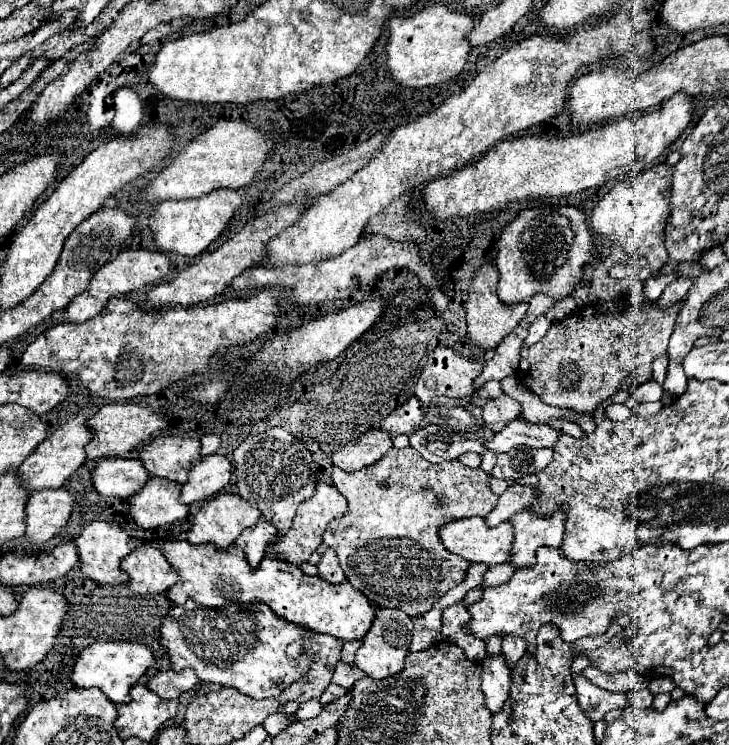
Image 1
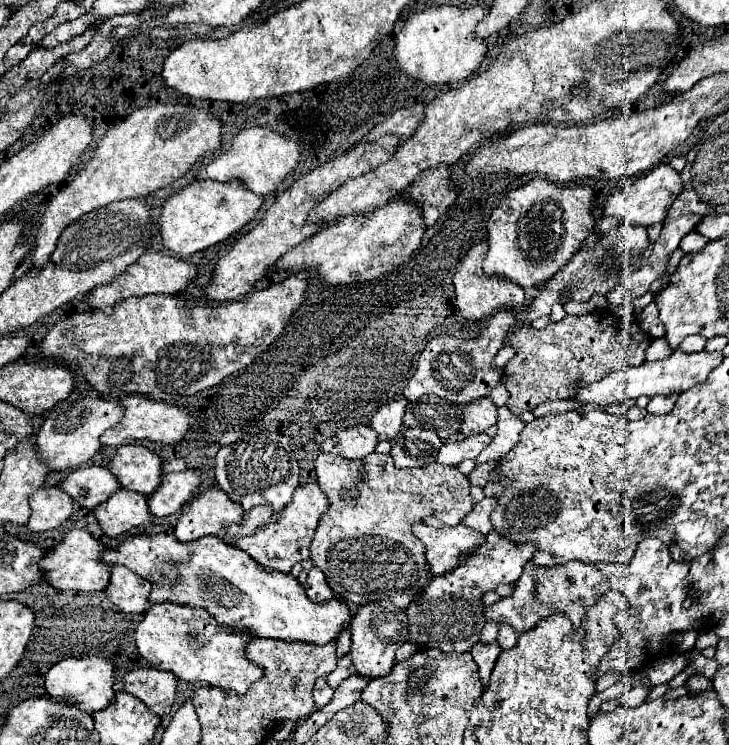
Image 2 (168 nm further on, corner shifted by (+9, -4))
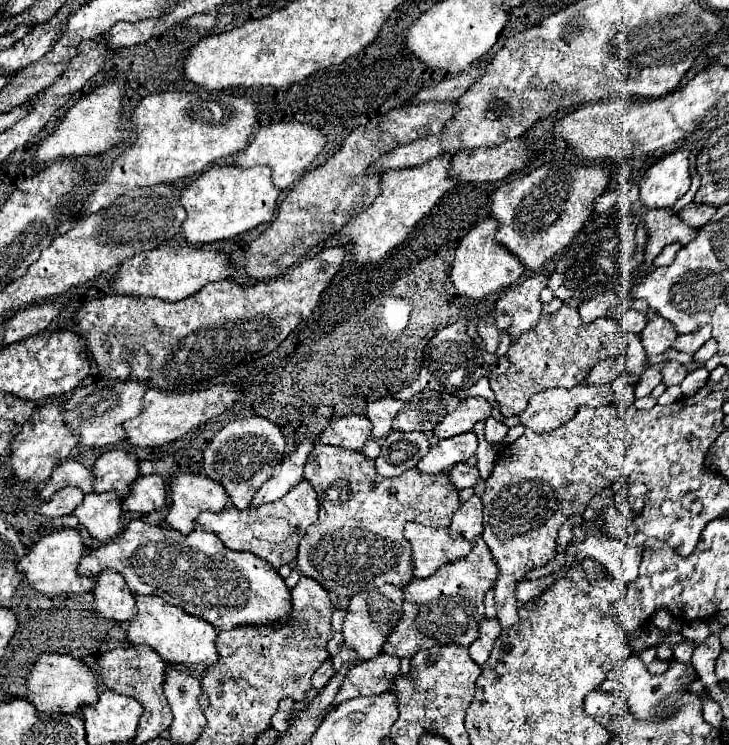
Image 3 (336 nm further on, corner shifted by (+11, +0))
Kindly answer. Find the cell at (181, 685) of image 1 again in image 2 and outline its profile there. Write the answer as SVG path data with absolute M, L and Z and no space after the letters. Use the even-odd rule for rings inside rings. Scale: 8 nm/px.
M140 667L124 675L124 689L160 717L168 715L176 695L176 677L154 667Z

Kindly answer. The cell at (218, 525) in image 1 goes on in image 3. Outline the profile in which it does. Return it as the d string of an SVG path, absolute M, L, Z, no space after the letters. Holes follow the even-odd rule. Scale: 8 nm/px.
M178 473L170 481L172 507L166 515L166 521L180 533L190 533L196 517L202 511L222 511L230 505L224 487L206 475Z

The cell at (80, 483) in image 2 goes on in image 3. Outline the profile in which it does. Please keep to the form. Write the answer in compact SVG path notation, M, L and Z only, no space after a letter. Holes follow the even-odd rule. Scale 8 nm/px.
M64 461L64 463L60 463L56 469L54 469L54 473L52 473L52 477L48 479L48 483L38 491L38 497L42 499L42 501L48 501L48 499L52 499L52 495L56 493L56 491L60 491L62 487L66 487L66 485L76 485L76 487L80 487L84 493L88 493L88 491L92 491L92 475L90 475L90 471L84 467L84 465L80 465L78 461Z

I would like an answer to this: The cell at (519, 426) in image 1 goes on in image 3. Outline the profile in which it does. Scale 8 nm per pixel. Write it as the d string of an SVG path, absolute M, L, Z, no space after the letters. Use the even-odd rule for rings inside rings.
M464 433L458 437L450 437L450 439L442 439L438 443L434 443L428 451L428 455L424 455L416 469L420 473L428 473L428 475L436 475L436 473L444 473L450 467L454 467L456 463L466 461L470 455L476 453L478 447L478 439L476 435Z

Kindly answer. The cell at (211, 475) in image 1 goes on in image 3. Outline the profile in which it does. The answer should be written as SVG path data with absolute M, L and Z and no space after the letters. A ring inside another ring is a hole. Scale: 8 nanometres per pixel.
M144 475L144 477L138 477L132 483L130 493L122 499L122 511L124 513L150 513L150 511L160 509L164 503L166 503L166 485L164 485L164 479L160 475Z

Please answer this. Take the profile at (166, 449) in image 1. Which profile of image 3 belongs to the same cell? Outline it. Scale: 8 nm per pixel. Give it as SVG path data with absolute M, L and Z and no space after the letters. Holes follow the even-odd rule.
M122 449L106 451L102 453L94 467L94 489L92 493L104 493L104 491L114 491L116 495L124 497L138 477L138 459L132 453L126 453Z

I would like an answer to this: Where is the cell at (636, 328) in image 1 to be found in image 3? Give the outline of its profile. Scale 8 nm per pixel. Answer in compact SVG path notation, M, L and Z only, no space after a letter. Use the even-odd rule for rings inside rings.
M564 305L554 315L542 315L532 331L520 335L520 339L510 345L506 355L510 361L508 373L492 377L490 387L500 405L500 413L504 417L512 417L526 409L530 395L552 387L574 387L588 379L590 369L598 361L618 357L620 353L626 353L626 333L614 319L600 317L582 325L576 315L576 307Z

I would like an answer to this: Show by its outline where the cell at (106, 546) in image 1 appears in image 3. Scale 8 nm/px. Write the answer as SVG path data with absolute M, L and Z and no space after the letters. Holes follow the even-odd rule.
M64 529L52 535L42 537L32 549L20 559L16 569L28 579L30 587L40 591L42 595L70 595L70 593L88 593L92 591L96 579L94 577L80 577L78 575L78 563L84 557L86 547L82 545L80 533L74 529Z

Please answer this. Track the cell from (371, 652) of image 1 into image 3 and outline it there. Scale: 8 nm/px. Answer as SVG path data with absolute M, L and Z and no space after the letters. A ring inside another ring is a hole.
M390 583L376 587L376 589L356 593L350 599L342 633L344 633L344 641L350 647L354 647L360 661L374 659L376 655L380 655L380 647L384 645L384 639L392 633L396 623L402 619L402 603L404 603L404 591Z

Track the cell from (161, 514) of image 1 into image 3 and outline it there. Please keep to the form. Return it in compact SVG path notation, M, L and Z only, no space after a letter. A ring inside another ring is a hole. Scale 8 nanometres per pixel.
M86 493L80 507L76 507L74 515L78 517L80 525L98 541L114 539L120 529L120 515L122 515L122 499L110 493Z

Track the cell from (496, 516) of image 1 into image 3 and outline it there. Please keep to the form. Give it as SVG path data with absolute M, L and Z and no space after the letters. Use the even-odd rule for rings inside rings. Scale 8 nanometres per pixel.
M472 495L468 501L460 503L448 527L448 533L452 537L464 537L474 545L476 535L482 533L482 503L478 495Z

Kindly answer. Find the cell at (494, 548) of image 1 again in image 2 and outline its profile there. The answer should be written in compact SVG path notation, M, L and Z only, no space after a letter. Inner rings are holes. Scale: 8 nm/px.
M420 523L414 525L414 535L426 547L426 561L432 575L444 575L448 571L454 571L462 563L466 553L474 553L474 547L486 543L484 535L478 535L478 531L464 525L436 529Z

